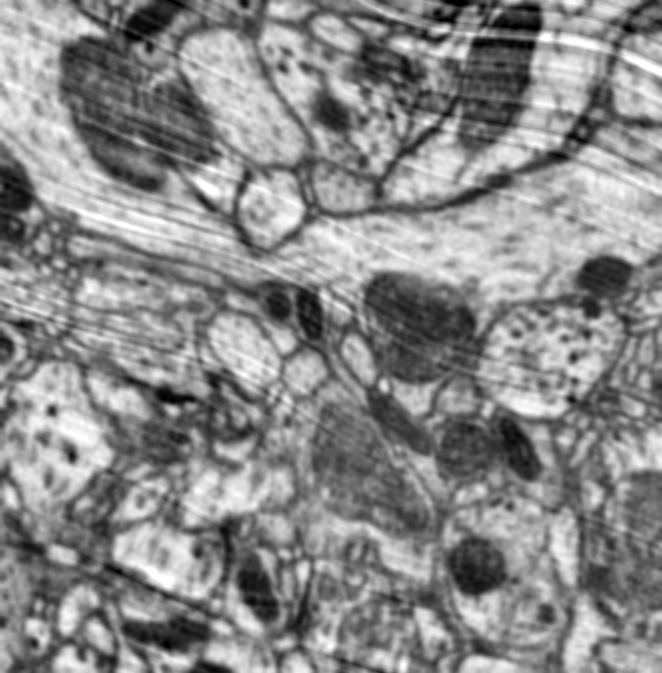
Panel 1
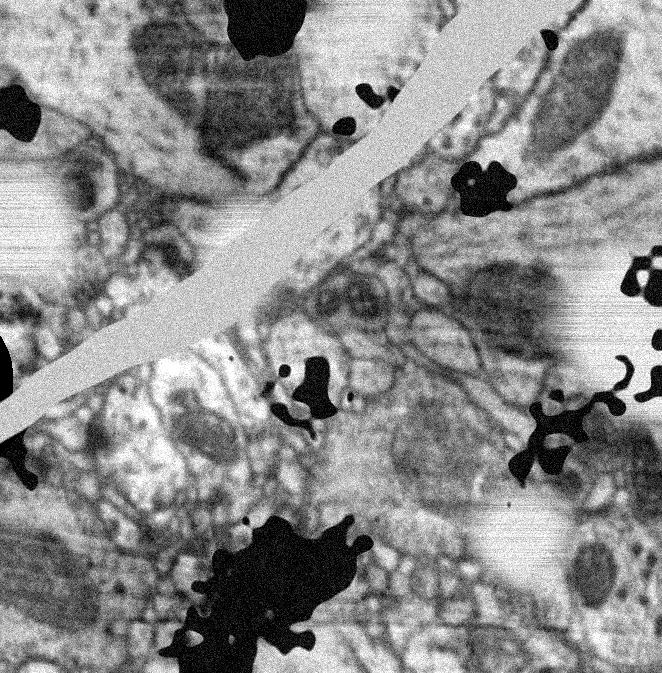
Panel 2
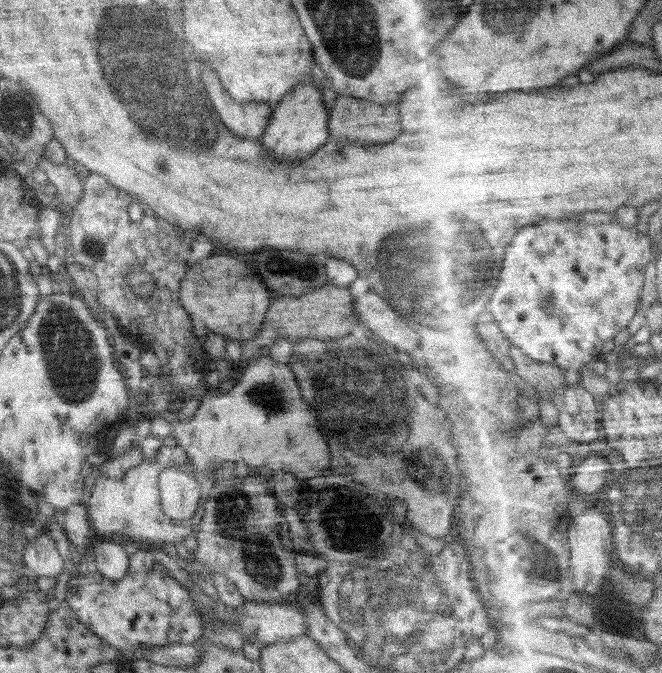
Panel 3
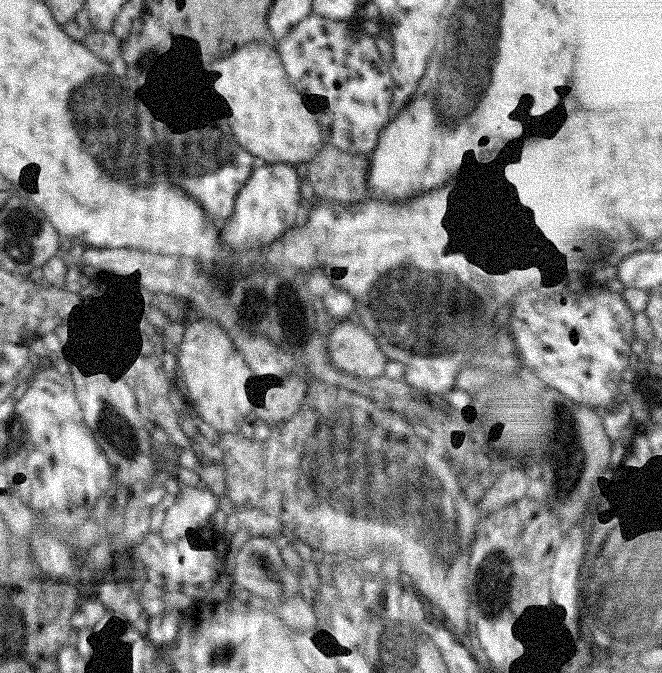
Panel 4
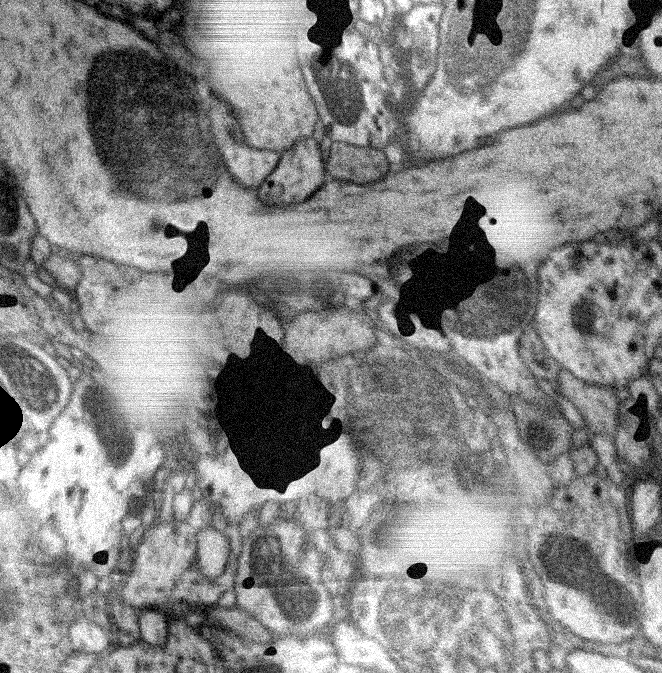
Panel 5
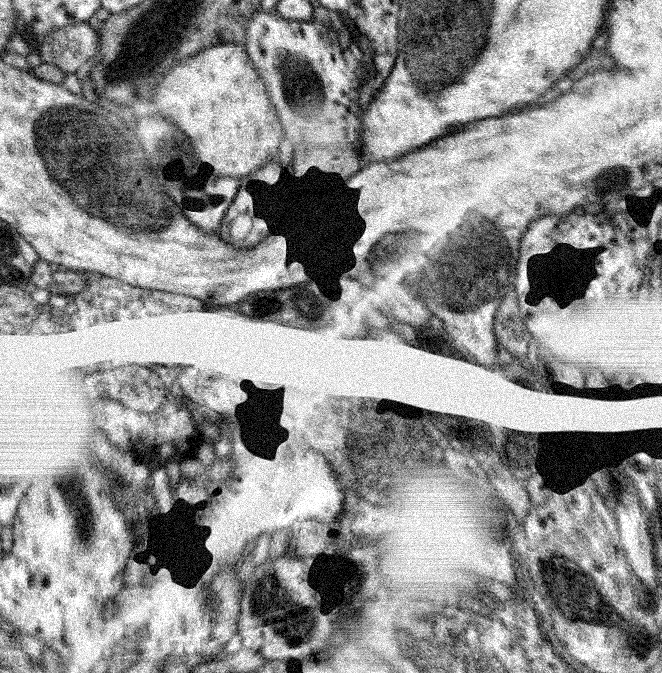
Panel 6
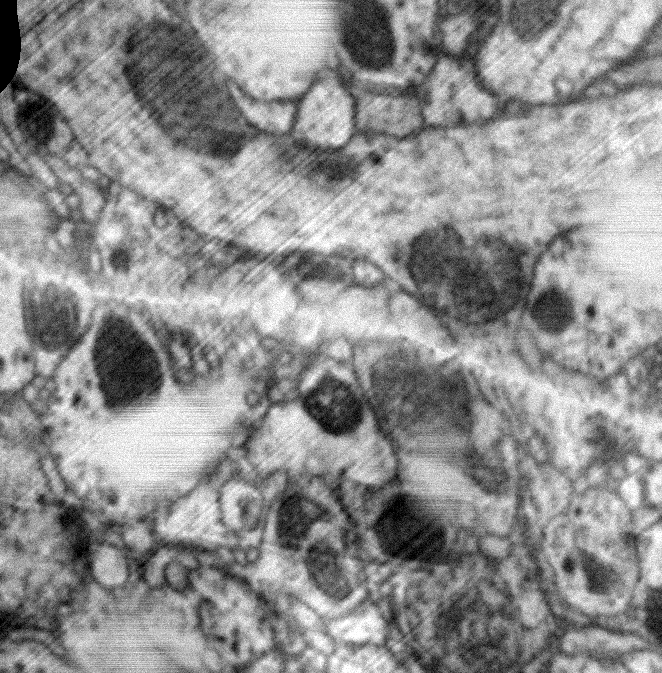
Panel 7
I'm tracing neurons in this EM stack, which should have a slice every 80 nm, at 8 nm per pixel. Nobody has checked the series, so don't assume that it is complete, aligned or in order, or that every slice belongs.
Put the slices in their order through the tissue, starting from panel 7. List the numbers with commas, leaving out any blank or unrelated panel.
7, 3, 5, 6, 1, 4, 2

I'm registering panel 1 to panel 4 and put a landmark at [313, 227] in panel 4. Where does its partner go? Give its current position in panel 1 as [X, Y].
[318, 241]

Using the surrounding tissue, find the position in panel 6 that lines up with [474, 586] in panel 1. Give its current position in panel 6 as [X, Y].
[572, 613]

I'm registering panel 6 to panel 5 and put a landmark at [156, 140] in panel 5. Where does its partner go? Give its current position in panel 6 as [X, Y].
[114, 182]

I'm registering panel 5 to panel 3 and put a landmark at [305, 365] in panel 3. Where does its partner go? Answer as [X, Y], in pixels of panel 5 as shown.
[335, 381]

